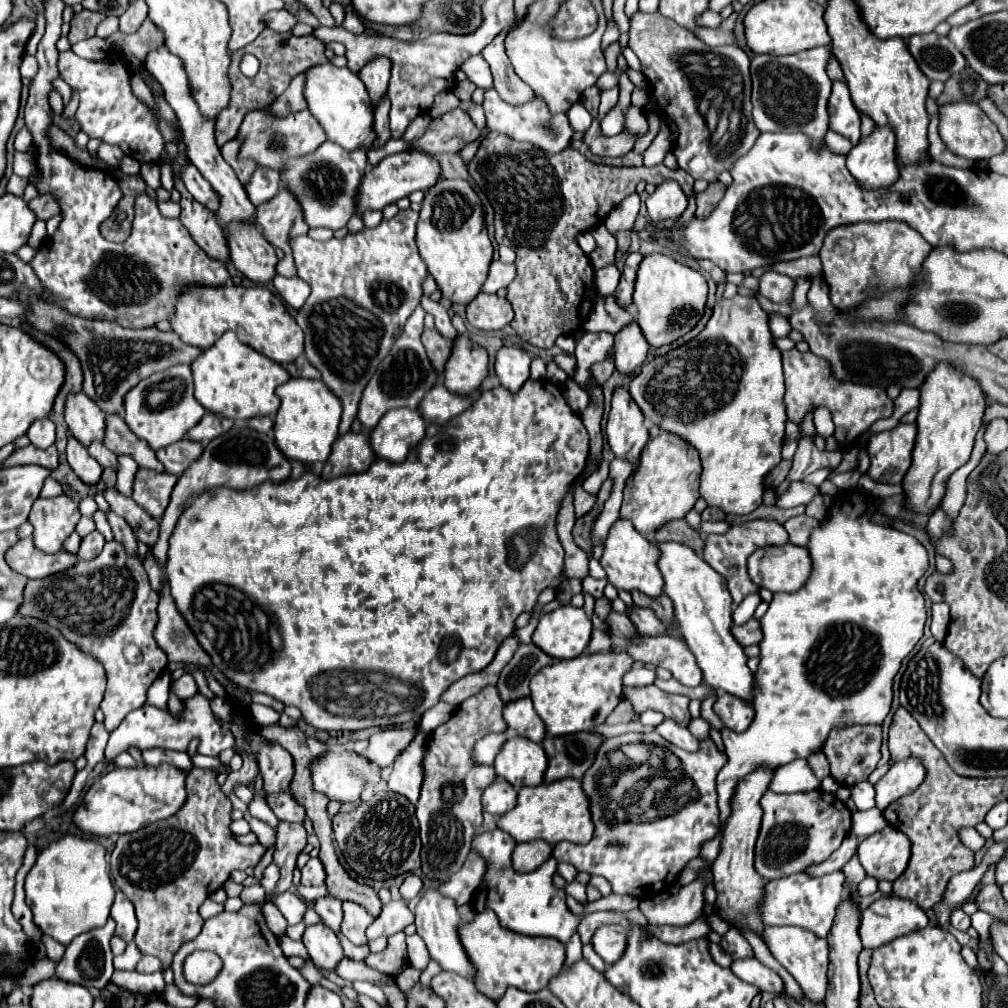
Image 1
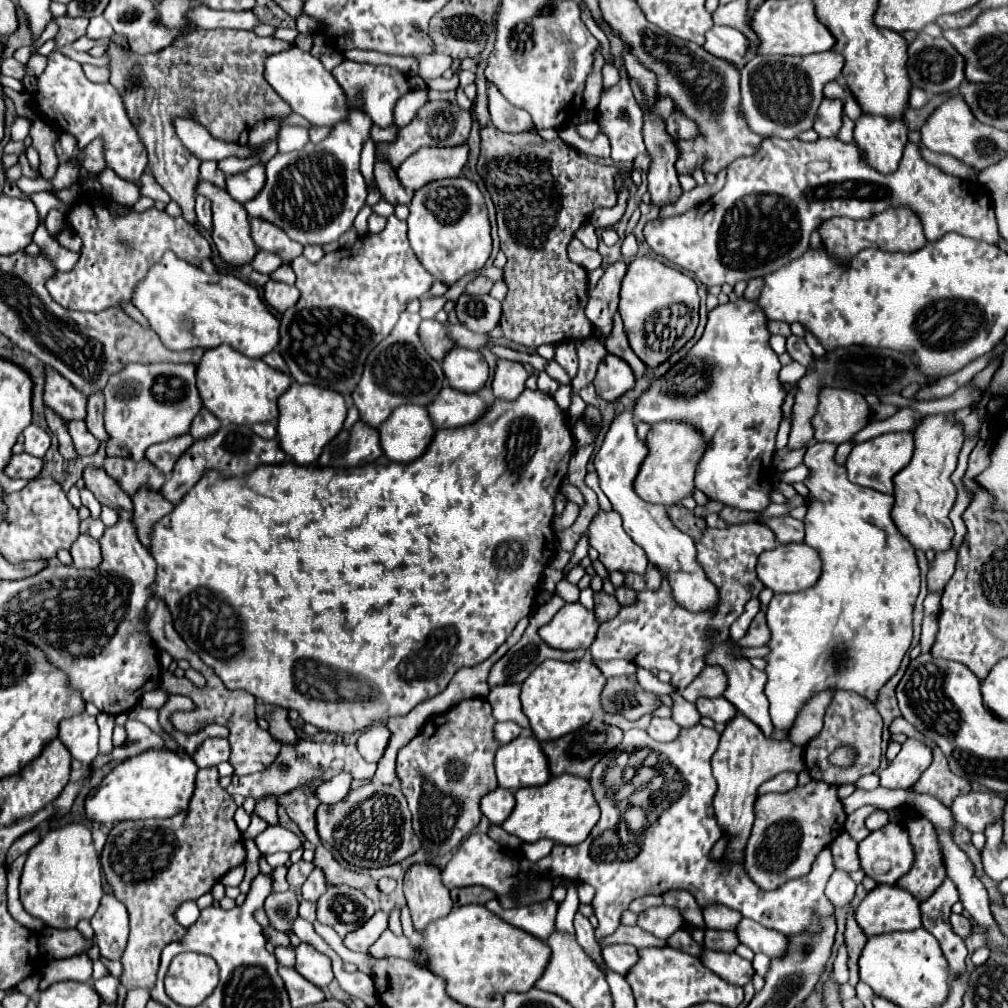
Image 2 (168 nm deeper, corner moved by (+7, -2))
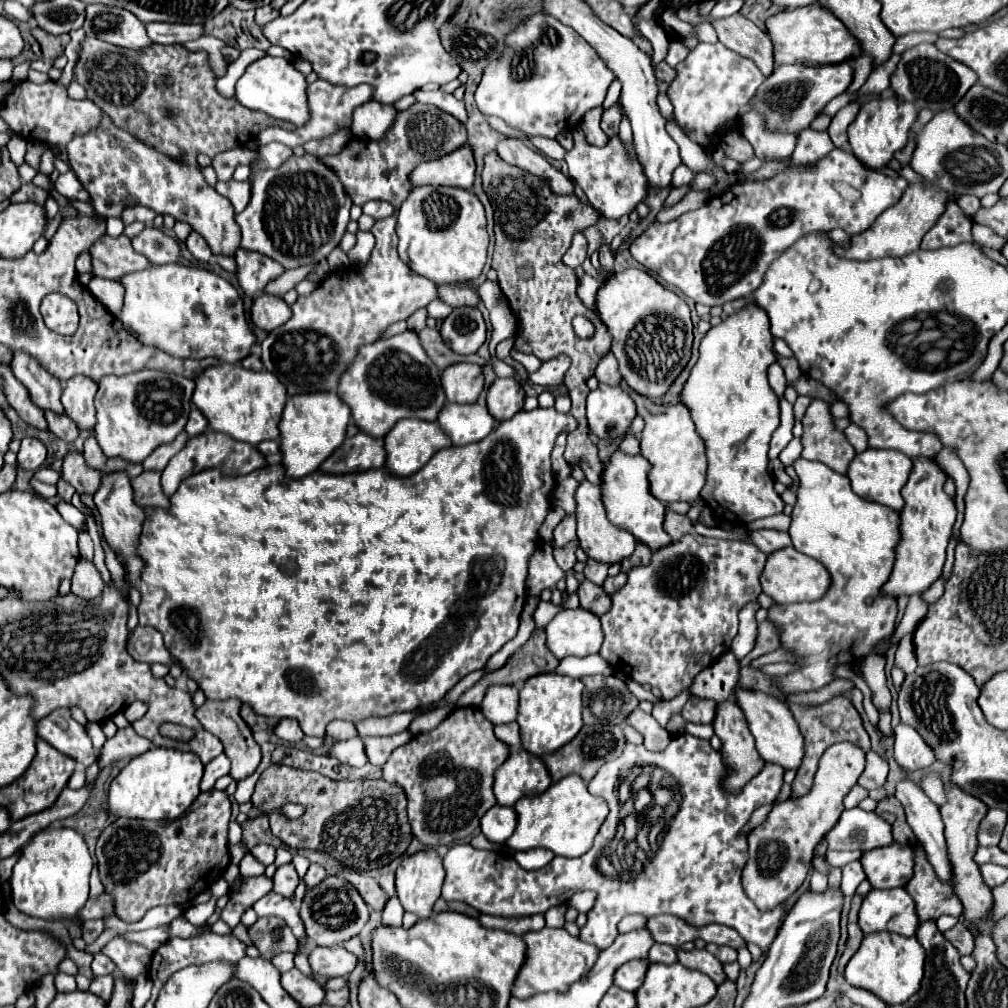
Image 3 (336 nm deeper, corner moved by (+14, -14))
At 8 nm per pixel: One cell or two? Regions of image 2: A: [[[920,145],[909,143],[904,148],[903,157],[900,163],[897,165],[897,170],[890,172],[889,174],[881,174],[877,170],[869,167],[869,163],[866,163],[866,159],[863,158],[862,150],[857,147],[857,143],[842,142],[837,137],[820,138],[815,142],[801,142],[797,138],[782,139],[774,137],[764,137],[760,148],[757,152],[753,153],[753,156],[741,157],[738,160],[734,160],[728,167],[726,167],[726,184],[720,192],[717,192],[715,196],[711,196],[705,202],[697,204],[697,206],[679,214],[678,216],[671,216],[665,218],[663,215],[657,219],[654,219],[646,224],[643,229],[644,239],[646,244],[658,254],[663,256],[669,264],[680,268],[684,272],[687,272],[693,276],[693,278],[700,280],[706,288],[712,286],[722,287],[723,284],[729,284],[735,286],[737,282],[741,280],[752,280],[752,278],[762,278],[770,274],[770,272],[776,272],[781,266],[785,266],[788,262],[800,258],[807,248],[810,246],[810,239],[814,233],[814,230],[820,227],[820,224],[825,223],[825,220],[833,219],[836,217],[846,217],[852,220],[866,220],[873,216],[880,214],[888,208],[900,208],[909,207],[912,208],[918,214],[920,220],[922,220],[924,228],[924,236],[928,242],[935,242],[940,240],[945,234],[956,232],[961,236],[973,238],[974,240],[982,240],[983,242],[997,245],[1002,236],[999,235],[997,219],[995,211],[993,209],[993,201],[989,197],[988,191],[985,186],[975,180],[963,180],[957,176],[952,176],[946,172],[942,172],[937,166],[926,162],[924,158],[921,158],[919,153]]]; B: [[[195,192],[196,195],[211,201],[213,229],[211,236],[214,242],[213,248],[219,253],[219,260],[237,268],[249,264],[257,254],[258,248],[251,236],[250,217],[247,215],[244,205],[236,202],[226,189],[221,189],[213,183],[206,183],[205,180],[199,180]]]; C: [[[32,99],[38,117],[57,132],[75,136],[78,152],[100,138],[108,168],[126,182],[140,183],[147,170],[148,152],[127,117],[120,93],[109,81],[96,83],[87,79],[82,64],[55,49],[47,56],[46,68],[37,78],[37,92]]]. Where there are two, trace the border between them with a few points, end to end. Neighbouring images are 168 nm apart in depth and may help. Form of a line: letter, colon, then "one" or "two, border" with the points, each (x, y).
A: one
B: one
C: one

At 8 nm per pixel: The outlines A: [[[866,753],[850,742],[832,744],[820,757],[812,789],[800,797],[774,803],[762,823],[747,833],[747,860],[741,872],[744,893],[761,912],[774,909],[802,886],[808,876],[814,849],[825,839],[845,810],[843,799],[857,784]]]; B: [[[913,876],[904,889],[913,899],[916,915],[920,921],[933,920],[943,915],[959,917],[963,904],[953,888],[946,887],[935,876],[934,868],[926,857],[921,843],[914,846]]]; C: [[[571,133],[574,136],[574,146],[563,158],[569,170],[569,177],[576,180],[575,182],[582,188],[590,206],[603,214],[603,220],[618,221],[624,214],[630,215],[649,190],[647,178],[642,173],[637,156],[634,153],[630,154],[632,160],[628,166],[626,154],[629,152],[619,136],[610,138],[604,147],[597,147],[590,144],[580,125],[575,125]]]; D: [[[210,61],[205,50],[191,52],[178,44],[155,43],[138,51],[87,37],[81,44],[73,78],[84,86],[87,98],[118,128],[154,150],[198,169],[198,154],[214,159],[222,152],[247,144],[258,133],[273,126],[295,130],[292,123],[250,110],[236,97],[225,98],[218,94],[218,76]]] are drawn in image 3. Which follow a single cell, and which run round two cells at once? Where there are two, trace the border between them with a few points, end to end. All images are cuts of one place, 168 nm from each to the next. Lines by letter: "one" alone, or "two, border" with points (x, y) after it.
A: one
B: one
C: one
D: one

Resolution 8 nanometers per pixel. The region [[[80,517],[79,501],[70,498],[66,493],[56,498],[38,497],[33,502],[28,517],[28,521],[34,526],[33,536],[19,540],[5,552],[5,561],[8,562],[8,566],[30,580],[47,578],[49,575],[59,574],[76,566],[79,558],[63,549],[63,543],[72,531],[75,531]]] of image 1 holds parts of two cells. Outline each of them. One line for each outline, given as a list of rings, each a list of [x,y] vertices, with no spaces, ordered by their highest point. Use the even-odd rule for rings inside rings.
[[[66,493],[56,498],[38,497],[28,517],[34,526],[33,541],[37,548],[48,554],[63,549],[64,541],[75,531],[80,517],[79,501]]]
[[[33,536],[19,540],[16,545],[5,552],[5,561],[16,573],[31,579],[47,578],[76,566],[77,555],[66,549],[60,549],[54,554],[42,552],[33,541]]]

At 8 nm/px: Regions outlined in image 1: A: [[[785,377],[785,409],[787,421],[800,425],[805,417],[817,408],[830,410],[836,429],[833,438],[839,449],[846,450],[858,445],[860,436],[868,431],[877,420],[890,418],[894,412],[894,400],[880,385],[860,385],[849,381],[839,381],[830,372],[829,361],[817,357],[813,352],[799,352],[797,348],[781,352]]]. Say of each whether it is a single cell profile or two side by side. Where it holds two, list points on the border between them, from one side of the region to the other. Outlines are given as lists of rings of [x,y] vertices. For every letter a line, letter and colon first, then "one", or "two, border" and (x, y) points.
A: one

